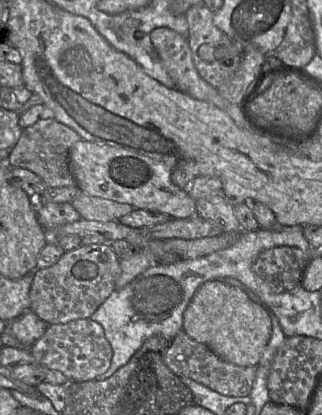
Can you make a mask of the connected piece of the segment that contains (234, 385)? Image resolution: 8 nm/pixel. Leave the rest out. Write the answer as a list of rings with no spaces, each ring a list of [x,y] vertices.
[[[183,329],[171,341],[165,352],[164,362],[177,376],[188,377],[229,397],[249,396],[257,372],[257,366],[238,366],[221,359],[207,345],[188,336]]]

